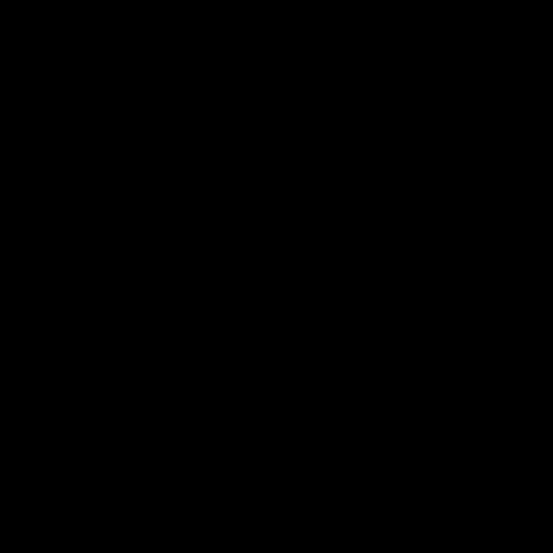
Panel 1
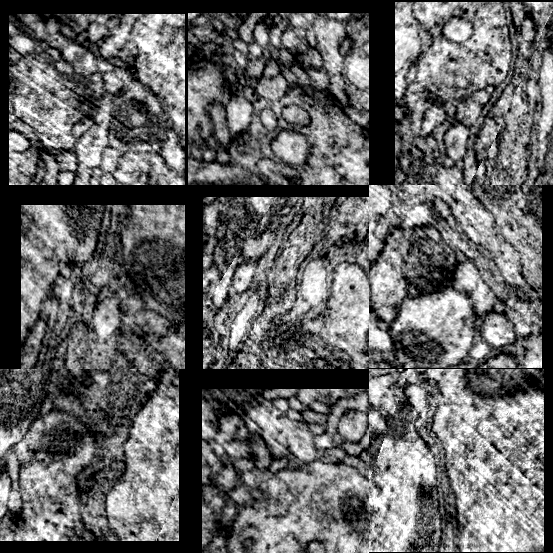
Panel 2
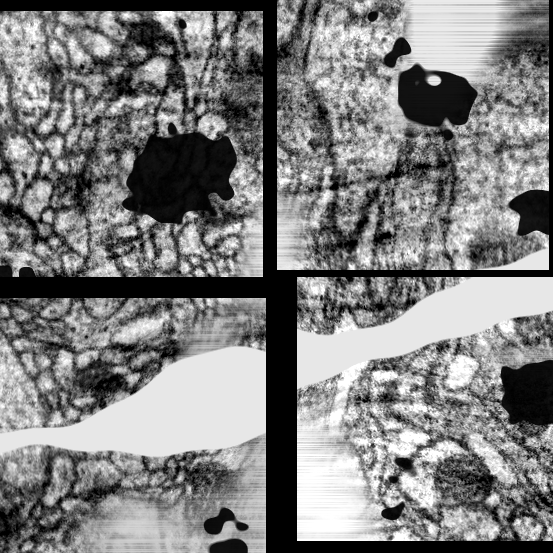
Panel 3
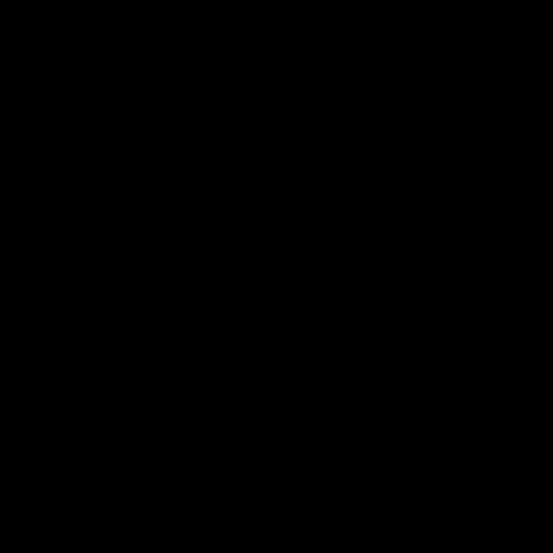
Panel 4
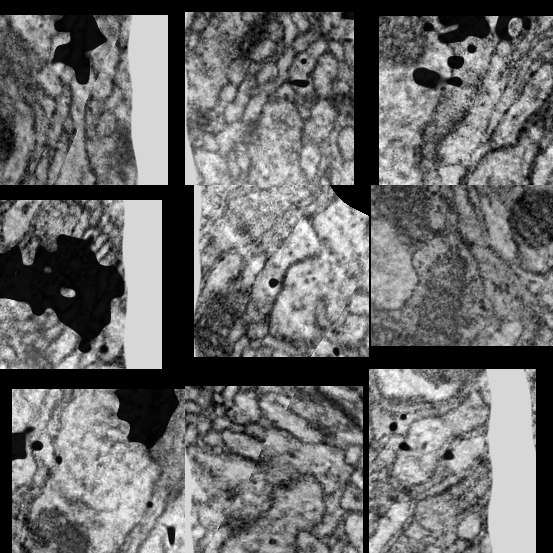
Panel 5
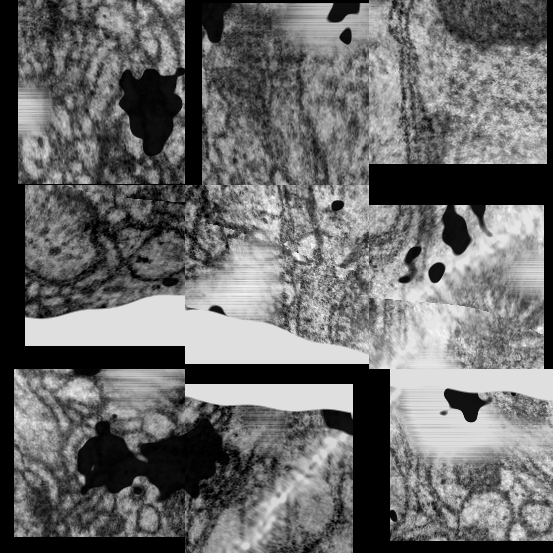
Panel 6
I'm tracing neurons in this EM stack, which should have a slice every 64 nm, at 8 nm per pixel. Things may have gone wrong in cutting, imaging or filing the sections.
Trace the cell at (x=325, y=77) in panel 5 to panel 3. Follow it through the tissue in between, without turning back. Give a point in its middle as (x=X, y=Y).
(x=4, y=189)

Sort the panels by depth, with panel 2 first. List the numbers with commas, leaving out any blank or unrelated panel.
2, 6, 3, 5

